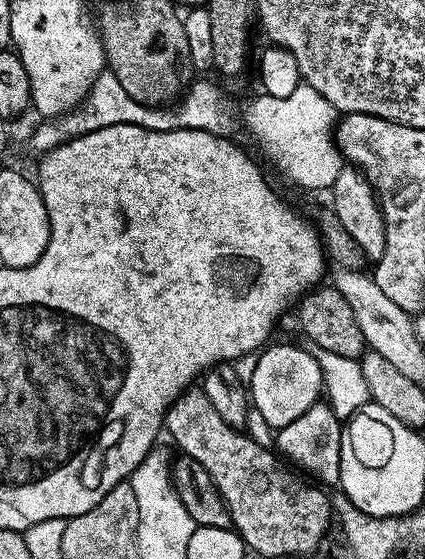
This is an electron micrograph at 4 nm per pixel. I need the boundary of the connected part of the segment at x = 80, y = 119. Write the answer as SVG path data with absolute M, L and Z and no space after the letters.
M102 72L94 80L89 93L79 106L62 114L60 117L44 119L41 125L32 133L32 145L37 154L43 155L49 149L63 145L65 141L72 141L76 137L86 135L90 131L102 131L102 127L115 125L137 125L146 127L150 131L174 131L175 129L193 129L194 131L210 131L219 137L231 138L236 127L236 109L228 97L212 81L193 80L185 88L182 96L175 103L167 107L153 107L138 103L138 99L130 99L118 83L113 73Z

